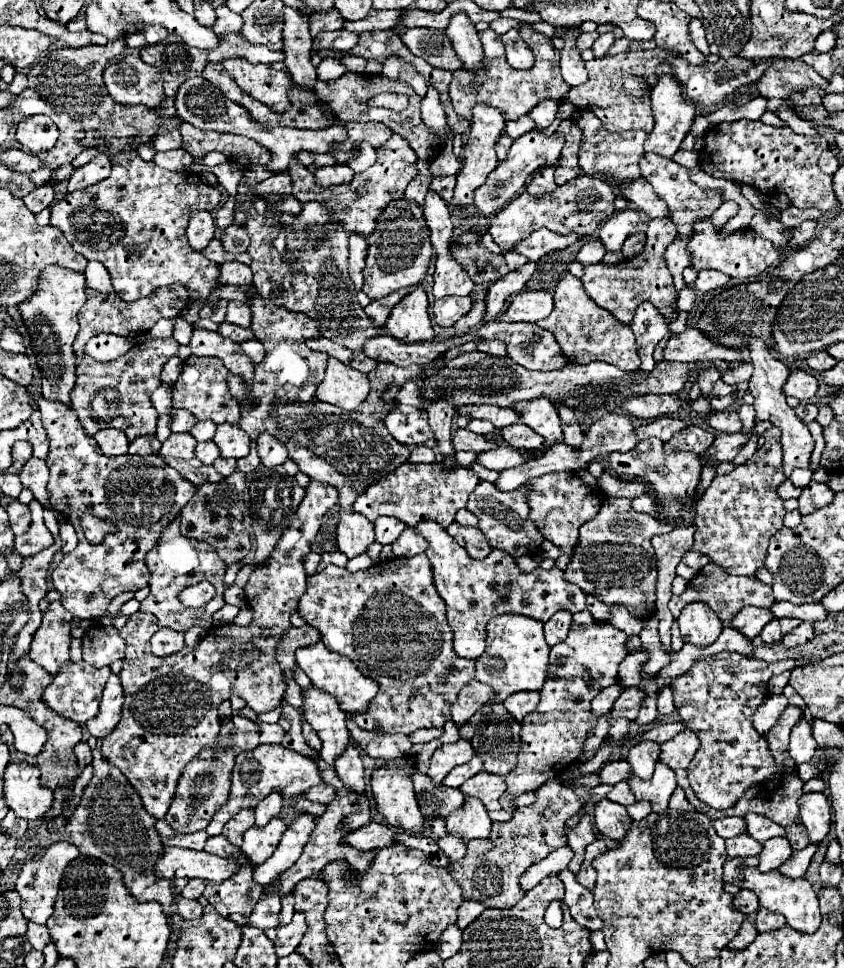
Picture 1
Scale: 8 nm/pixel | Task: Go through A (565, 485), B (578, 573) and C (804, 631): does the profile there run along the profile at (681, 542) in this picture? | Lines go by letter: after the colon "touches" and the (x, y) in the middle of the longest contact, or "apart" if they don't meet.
A: apart
B: touches (657, 565)
C: apart

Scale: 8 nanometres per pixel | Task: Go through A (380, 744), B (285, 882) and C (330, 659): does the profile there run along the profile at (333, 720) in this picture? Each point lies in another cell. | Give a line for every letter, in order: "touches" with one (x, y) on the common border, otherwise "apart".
A: touches (347, 729)
B: touches (324, 762)
C: touches (332, 697)

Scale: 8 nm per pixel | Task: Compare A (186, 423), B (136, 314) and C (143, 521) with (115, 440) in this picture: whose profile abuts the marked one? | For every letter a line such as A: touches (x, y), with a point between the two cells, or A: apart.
A: apart
B: apart
C: touches (105, 453)

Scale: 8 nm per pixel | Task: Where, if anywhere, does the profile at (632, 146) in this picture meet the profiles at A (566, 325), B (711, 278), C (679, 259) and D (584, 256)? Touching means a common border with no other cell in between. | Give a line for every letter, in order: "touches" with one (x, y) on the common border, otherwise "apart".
A: apart
B: apart
C: touches (639, 166)
D: apart

